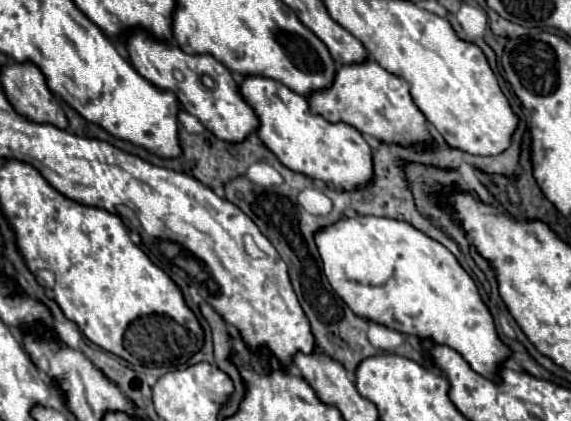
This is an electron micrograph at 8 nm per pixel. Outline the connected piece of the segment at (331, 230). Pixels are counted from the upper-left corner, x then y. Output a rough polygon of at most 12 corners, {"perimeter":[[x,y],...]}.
{"perimeter":[[406,221],[314,241],[358,317],[448,345],[498,379],[510,349],[474,281]]}

